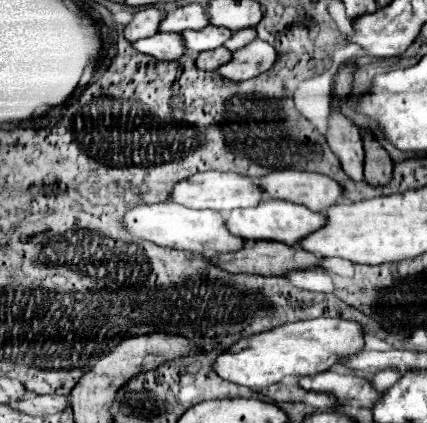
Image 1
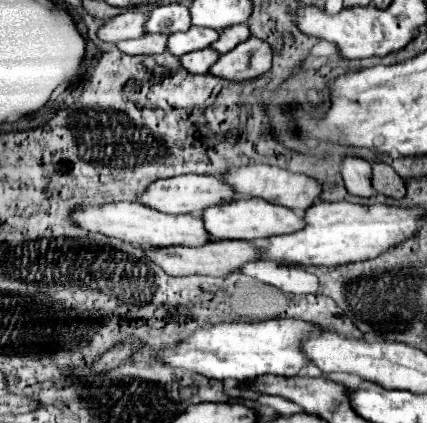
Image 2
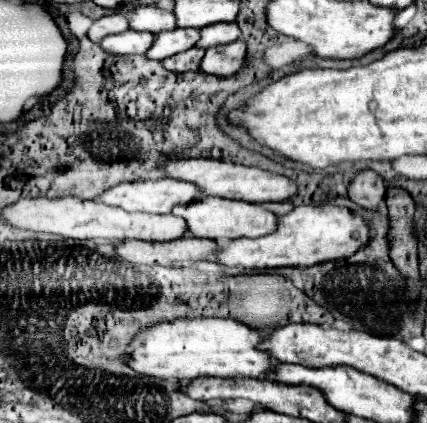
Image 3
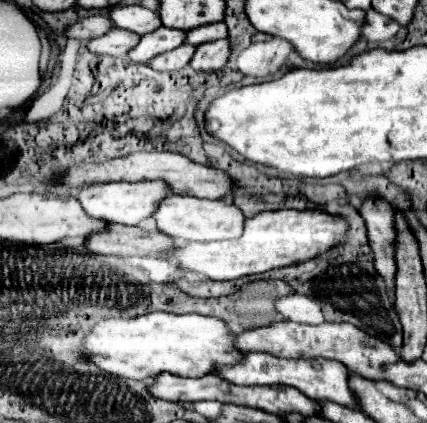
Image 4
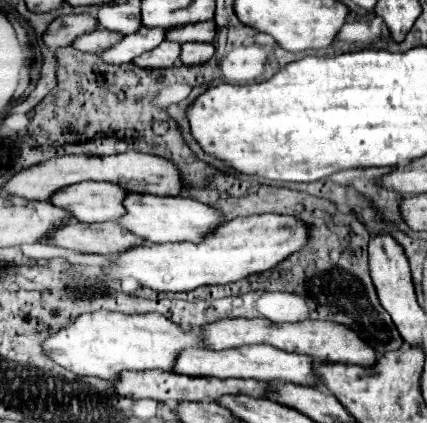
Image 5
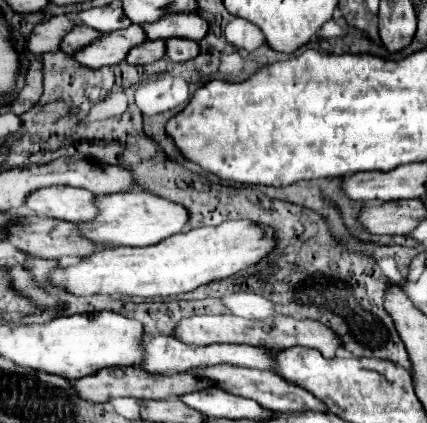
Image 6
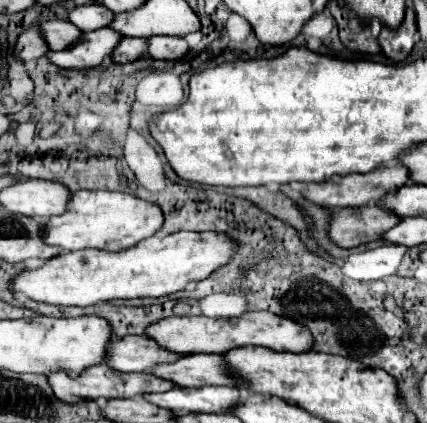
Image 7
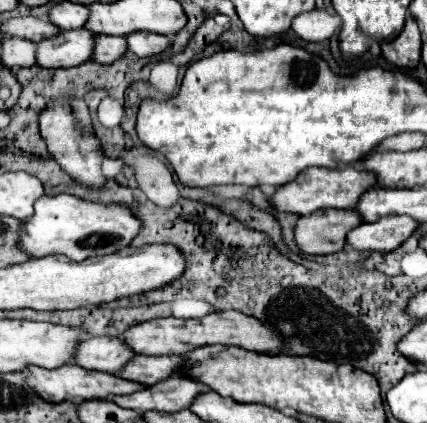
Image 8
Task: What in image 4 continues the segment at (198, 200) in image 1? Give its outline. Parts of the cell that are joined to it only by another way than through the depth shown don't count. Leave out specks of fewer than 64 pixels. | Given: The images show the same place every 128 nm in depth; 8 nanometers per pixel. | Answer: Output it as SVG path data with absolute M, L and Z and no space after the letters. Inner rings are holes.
M108 182L108 184L90 184L82 186L76 192L76 198L80 200L82 208L88 212L88 216L106 220L106 222L120 222L128 226L138 226L144 218L152 216L158 202L166 198L170 192L162 182Z

